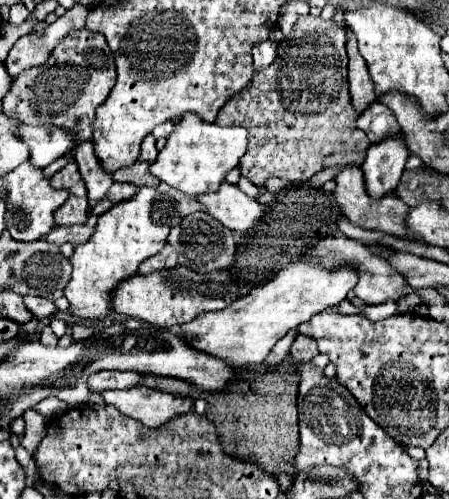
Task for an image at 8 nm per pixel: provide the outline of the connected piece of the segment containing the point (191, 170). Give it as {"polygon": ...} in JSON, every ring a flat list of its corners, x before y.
{"polygon":[[185,114,183,120,175,126,175,132,167,138,165,148,159,152,155,164,151,164,149,172,157,176,161,182,177,188,191,200,207,192,219,190,225,182,225,176,237,168,241,156,247,150,247,130,239,126,217,126,199,120,195,114]]}

